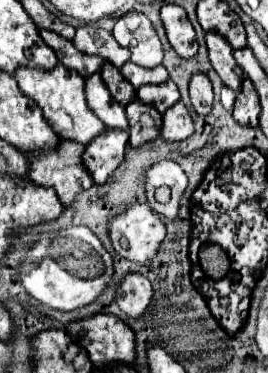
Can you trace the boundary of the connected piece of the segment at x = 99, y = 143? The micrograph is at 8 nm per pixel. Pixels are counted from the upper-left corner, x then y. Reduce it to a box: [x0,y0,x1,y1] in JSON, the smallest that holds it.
[82,130,128,184]

